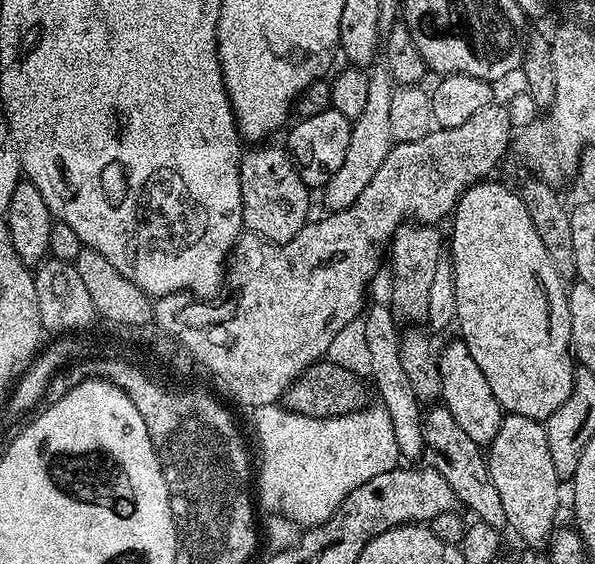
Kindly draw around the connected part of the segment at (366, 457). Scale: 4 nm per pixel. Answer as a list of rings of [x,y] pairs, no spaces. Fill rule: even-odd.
[[[280,404],[275,406],[258,406],[251,413],[252,426],[256,429],[256,442],[260,445],[259,505],[261,502],[266,509],[273,510],[274,513],[281,514],[282,517],[289,518],[292,522],[297,522],[300,528],[320,526],[326,520],[330,520],[330,516],[334,516],[334,512],[342,504],[342,500],[346,500],[346,496],[350,496],[350,492],[354,492],[354,488],[358,488],[358,484],[366,484],[366,480],[371,480],[374,476],[382,476],[382,472],[390,472],[397,469],[398,463],[401,461],[398,444],[394,441],[394,424],[390,424],[390,416],[386,413],[383,406],[379,404],[372,404],[365,409],[355,410],[353,414],[343,414],[333,418],[311,418],[305,414],[295,414],[294,411]]]

